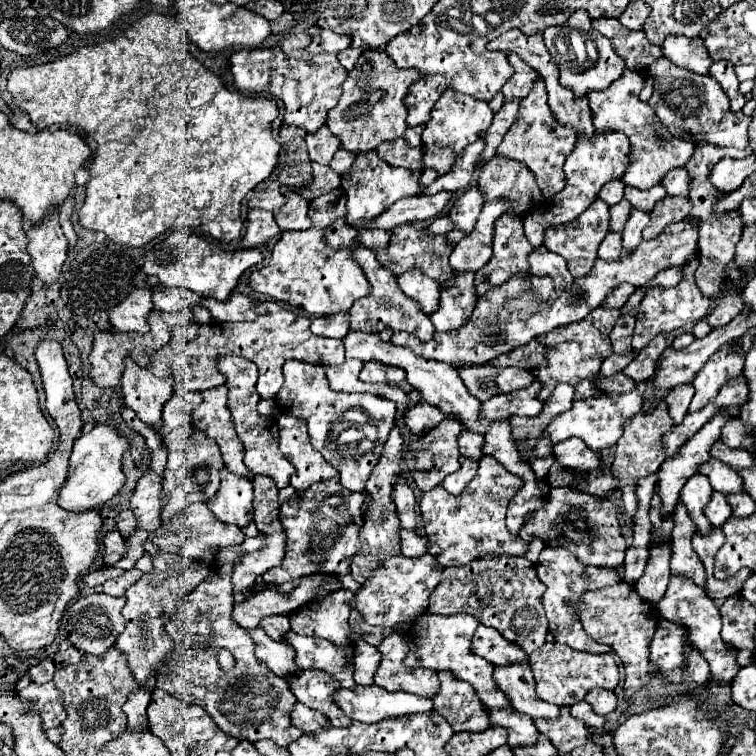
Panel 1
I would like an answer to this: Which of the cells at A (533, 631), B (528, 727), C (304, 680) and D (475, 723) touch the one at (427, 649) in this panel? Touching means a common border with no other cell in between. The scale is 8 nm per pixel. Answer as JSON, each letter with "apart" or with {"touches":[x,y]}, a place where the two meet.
{"A":{"touches":[454,614]},"B":{"touches":[497,707]},"C":"apart","D":{"touches":[465,682]}}

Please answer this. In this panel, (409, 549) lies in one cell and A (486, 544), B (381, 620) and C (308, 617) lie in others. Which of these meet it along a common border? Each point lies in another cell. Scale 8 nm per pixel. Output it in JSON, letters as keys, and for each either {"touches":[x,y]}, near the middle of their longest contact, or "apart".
{"A":{"touches":[426,542]},"B":{"touches":[412,556]},"C":"apart"}

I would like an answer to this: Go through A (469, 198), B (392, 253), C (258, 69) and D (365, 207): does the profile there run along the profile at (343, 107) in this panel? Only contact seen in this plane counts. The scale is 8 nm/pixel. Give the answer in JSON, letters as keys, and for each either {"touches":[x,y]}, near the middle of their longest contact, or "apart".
{"A":"apart","B":"apart","C":{"touches":[338,100]},"D":{"touches":[365,150]}}

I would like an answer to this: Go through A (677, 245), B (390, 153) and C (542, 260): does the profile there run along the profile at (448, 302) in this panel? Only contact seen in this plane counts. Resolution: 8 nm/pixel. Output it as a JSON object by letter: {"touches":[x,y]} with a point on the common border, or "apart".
{"A":{"touches":[464,322]},"B":"apart","C":"apart"}

